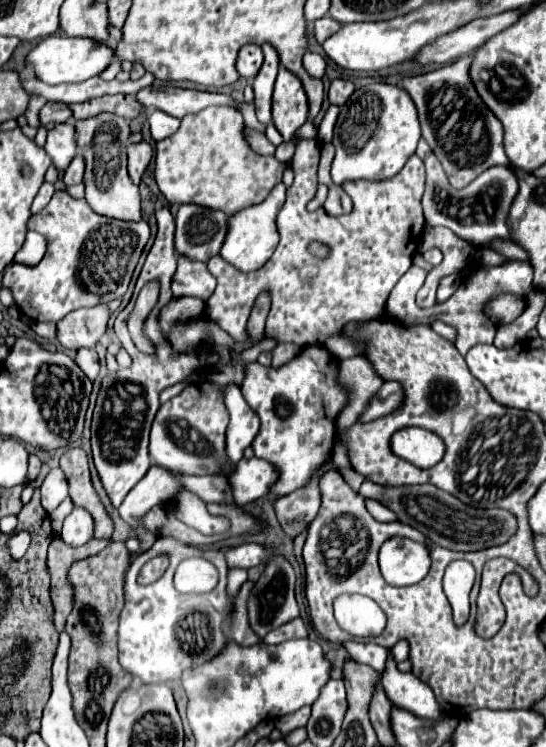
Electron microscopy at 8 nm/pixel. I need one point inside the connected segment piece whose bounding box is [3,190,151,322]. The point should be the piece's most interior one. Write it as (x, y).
(90, 259)

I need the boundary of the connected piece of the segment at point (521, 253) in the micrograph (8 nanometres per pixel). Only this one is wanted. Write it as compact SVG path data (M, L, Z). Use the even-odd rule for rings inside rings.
M499 239L493 240L489 248L512 260L529 260L529 255L527 252L525 252L524 249L511 241Z

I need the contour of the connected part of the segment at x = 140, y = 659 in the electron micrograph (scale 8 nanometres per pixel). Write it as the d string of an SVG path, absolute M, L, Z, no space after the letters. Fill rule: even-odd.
M159 536L157 542L147 552L139 554L135 562L131 564L129 572L125 574L125 608L119 618L119 662L129 674L141 678L145 684L179 680L181 670L213 658L215 654L219 654L219 650L223 650L229 638L233 638L237 644L243 644L243 646L259 642L257 634L249 628L249 622L245 618L245 602L255 582L246 581L239 591L239 596L233 600L233 626L229 626L227 606L231 606L231 602L229 602L229 596L225 594L225 584L227 584L225 556L223 552L213 552L213 550L205 550L201 552L201 556L205 556L219 572L219 584L209 594L183 596L175 590L173 574L177 564L181 562L181 542L171 542L167 536ZM163 552L169 554L171 558L167 572L149 586L137 584L135 578L141 566ZM189 614L191 614L191 620L185 620ZM181 638L185 640L189 638L189 644L185 646Z

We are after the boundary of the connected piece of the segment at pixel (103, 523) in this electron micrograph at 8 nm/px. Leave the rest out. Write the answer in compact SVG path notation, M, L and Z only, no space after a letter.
M69 448L61 456L61 466L59 468L63 470L63 474L65 474L67 482L69 482L69 498L73 500L73 504L89 510L89 514L95 520L93 538L107 538L107 540L111 540L113 520L105 512L99 496L95 494L95 490L91 486L87 454L81 448Z

